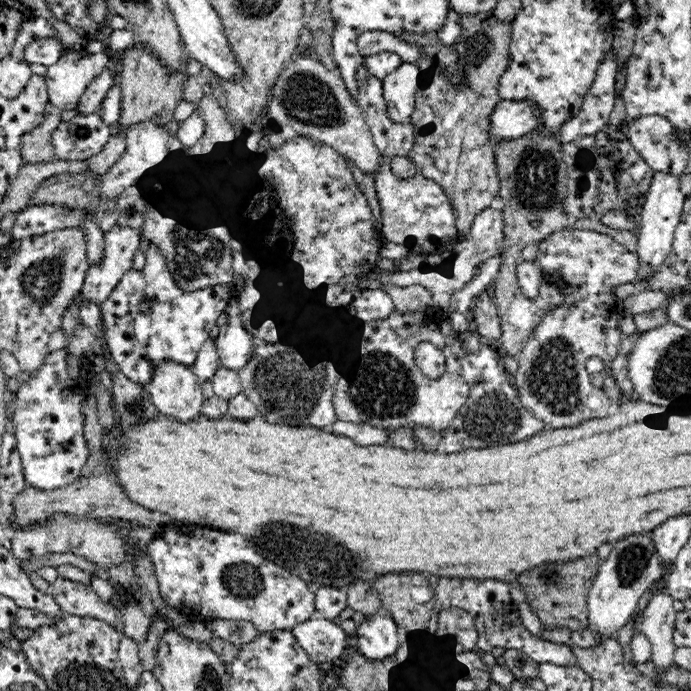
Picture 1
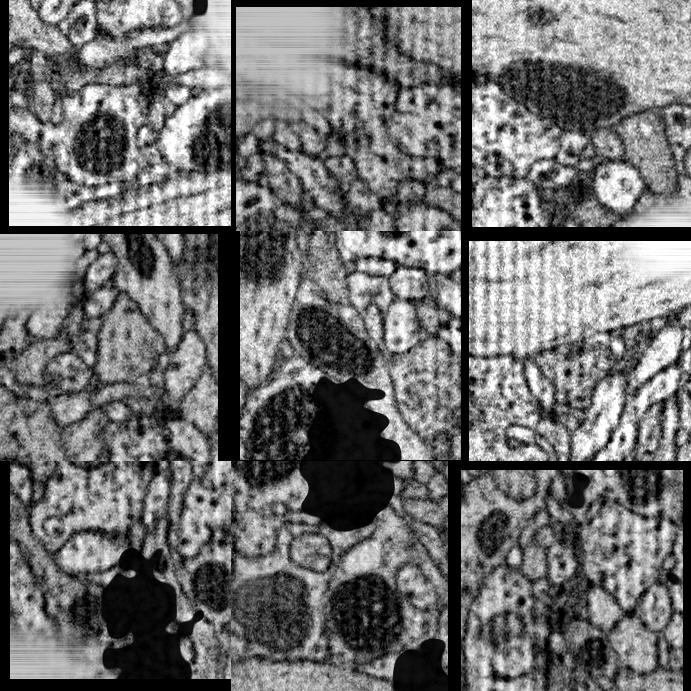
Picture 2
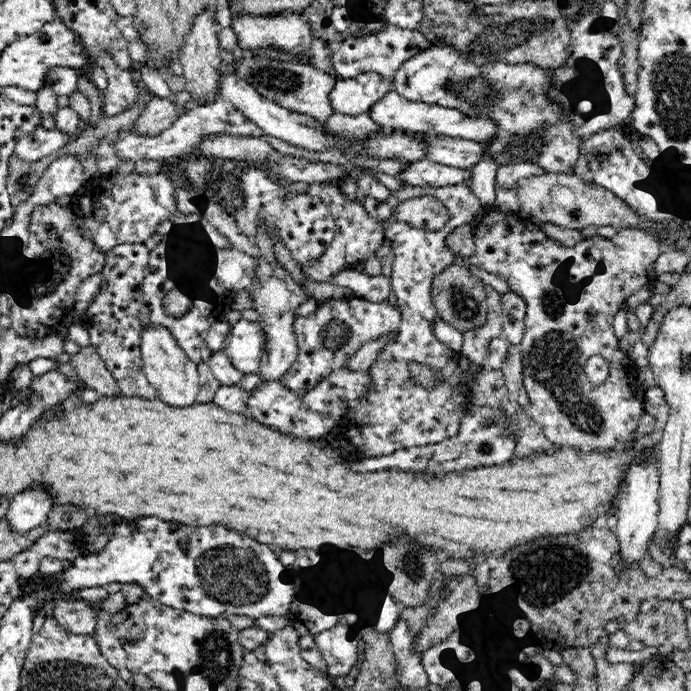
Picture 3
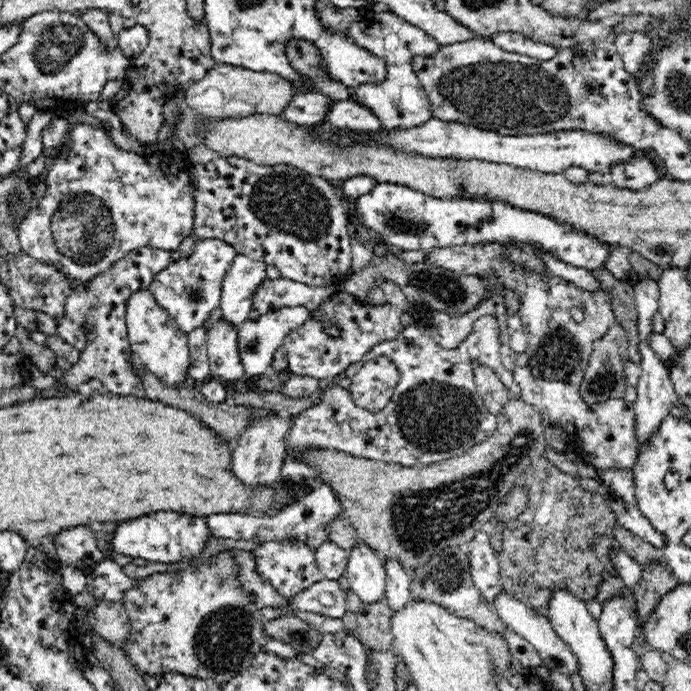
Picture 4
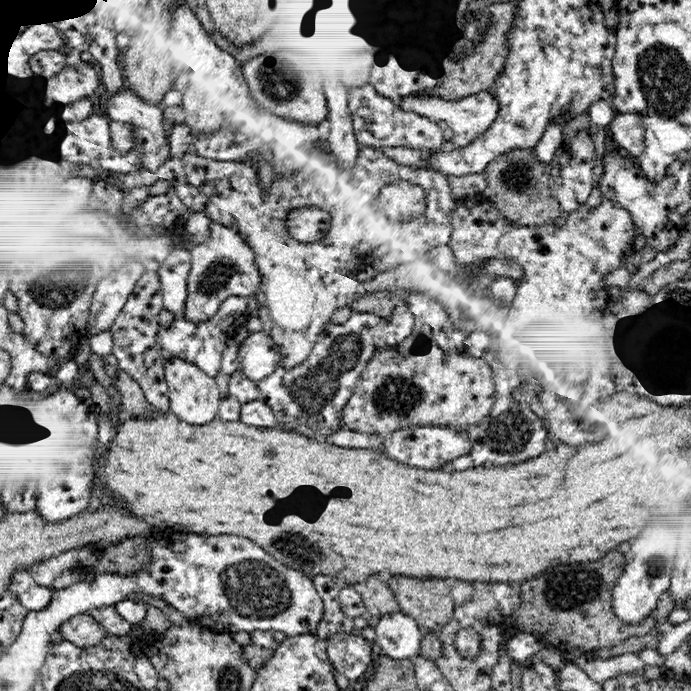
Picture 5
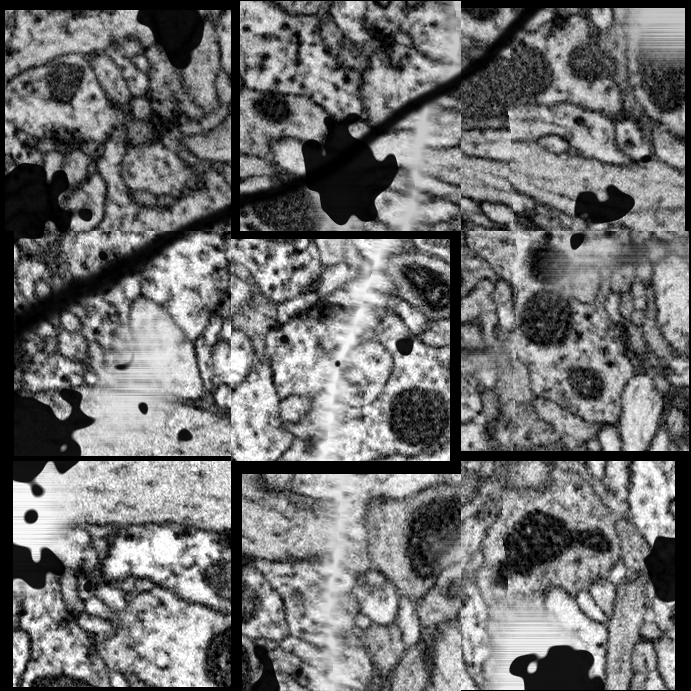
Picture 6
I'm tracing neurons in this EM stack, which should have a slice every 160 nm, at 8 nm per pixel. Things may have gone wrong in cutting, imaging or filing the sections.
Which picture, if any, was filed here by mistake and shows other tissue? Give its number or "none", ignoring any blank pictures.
none

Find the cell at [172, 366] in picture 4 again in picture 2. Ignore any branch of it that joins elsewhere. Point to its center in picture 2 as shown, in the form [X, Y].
[637, 647]

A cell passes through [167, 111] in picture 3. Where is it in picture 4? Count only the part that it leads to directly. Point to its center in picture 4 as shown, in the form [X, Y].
[227, 93]

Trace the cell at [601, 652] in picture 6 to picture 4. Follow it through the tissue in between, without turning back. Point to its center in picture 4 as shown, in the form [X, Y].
[570, 618]

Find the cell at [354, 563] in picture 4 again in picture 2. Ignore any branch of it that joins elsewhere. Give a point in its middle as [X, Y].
[618, 184]

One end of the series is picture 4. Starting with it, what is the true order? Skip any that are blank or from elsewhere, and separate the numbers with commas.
4, 6, 3, 5, 1, 2

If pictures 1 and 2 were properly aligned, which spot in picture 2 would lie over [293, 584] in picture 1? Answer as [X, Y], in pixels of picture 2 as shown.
[535, 119]

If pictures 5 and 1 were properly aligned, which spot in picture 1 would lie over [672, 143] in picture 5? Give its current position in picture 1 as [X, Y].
[690, 154]

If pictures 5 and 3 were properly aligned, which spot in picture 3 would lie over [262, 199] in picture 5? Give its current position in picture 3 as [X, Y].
[267, 200]

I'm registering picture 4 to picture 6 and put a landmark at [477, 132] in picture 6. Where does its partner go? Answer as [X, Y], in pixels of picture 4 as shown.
[492, 138]

